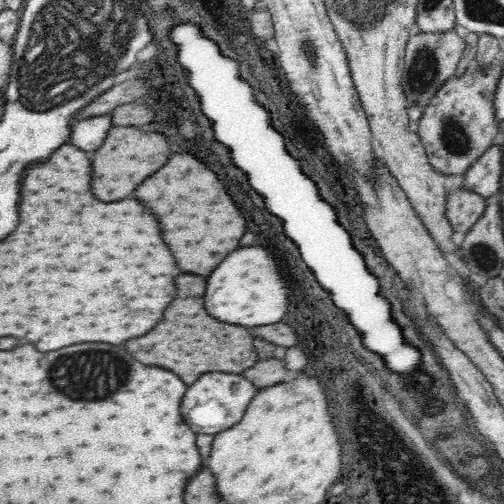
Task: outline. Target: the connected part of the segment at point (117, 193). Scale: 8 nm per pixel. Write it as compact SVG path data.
M117 126L108 131L100 150L94 152L92 190L102 202L116 202L128 198L138 184L160 170L170 158L170 144L159 132L148 132L145 127Z

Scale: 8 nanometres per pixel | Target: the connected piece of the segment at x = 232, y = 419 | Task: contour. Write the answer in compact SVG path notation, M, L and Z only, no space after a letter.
M224 372L202 374L196 380L196 384L192 384L188 388L188 392L184 394L184 402L182 402L180 410L182 410L186 424L196 434L218 434L222 430L232 428L236 422L240 422L258 390L257 386L238 374L224 374Z

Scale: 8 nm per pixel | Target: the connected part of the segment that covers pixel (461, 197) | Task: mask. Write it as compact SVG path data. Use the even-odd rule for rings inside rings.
M464 189L455 190L447 198L446 219L453 231L467 233L485 211L485 198Z

